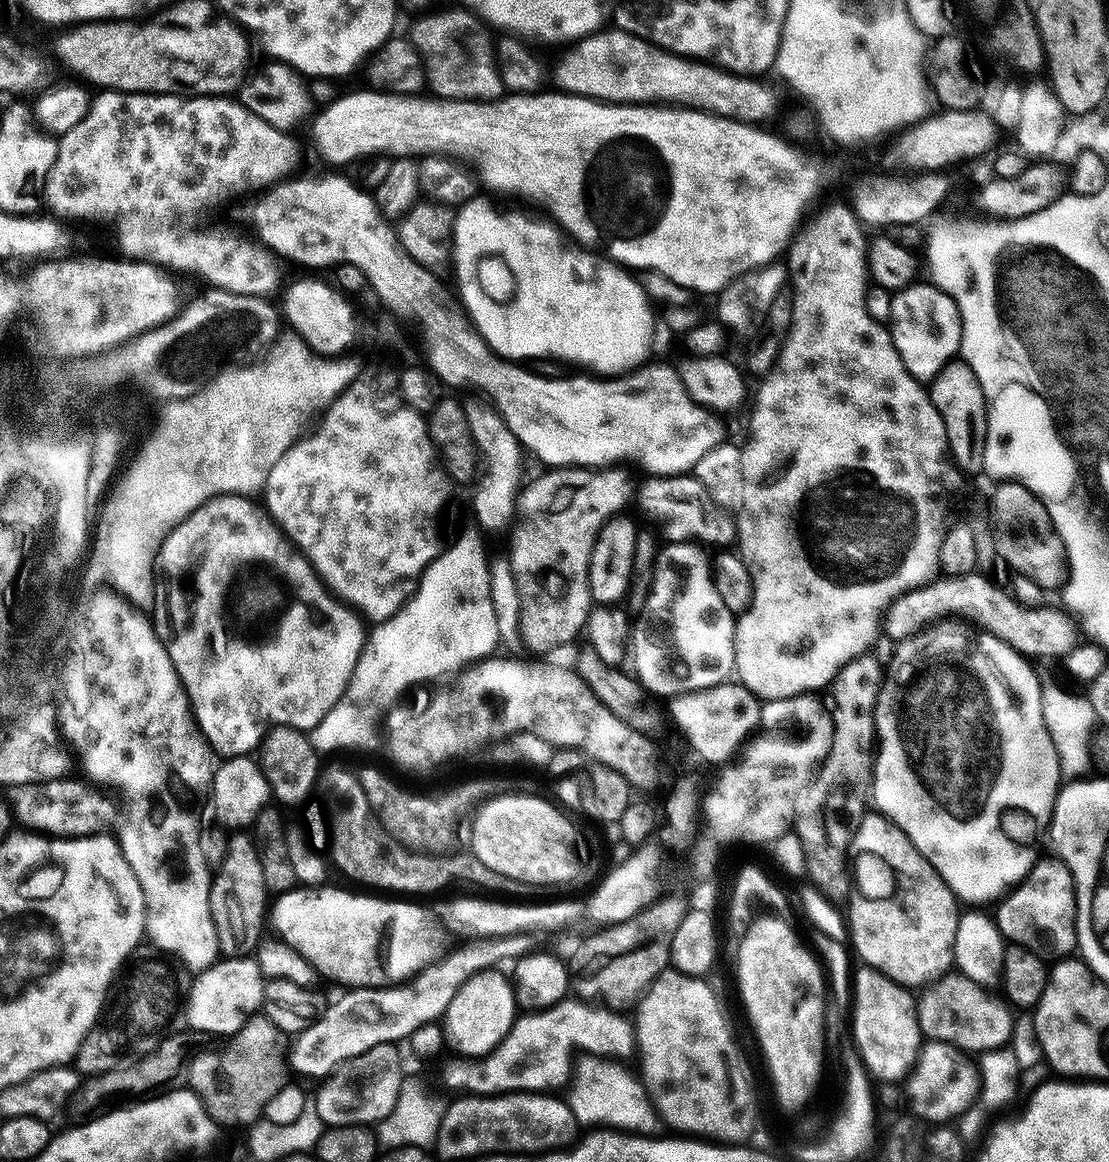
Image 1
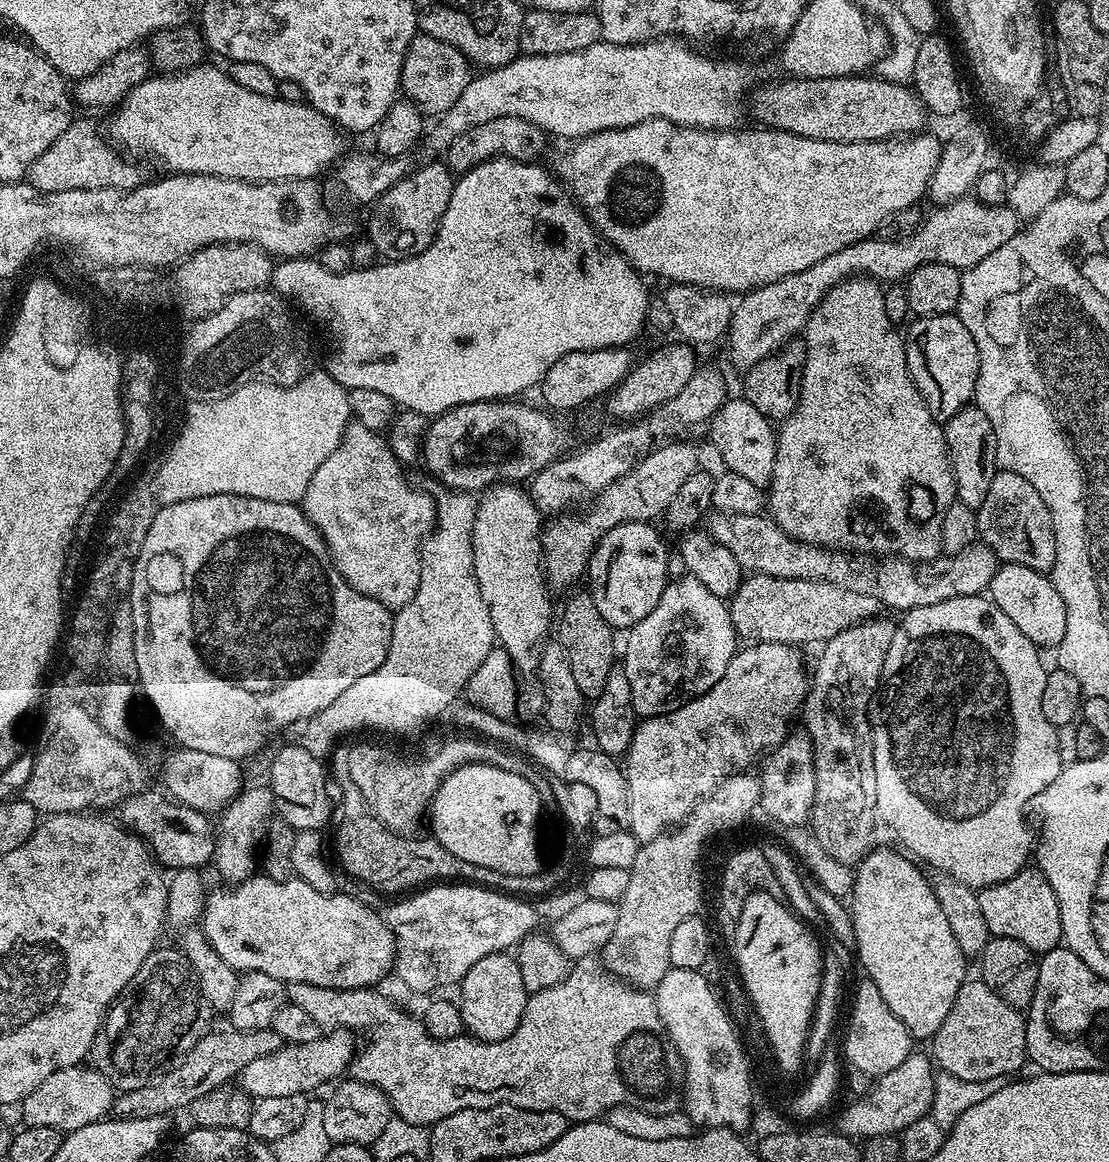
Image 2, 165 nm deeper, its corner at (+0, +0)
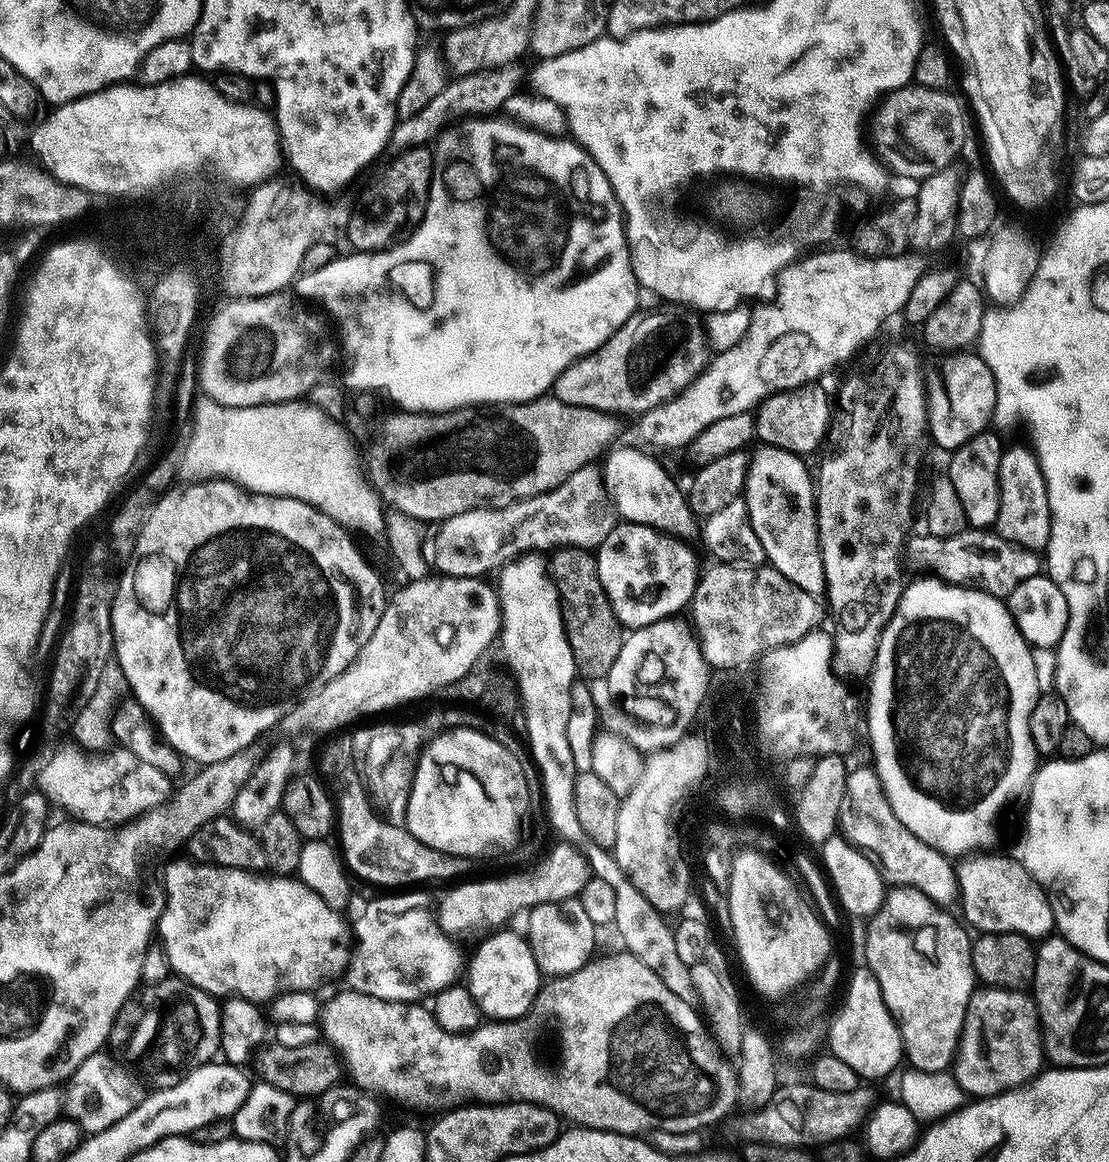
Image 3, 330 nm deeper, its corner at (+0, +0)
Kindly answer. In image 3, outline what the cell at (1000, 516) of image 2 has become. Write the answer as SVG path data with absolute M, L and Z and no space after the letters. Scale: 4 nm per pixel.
M1005 447L1000 459L998 466L1000 501L998 502L998 518L994 525L994 531L1012 544L1040 554L1047 549L1050 542L1052 515L1042 470L1038 466L1035 455L1027 447L1024 448Z

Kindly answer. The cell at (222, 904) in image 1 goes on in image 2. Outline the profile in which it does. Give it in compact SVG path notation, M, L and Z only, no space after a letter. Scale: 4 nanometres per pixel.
M245 787L240 791L235 800L219 813L218 835L216 838L216 854L214 857L214 869L224 880L229 880L229 885L235 886L252 879L258 868L258 853L268 834L270 815L274 812L274 801L267 787Z

